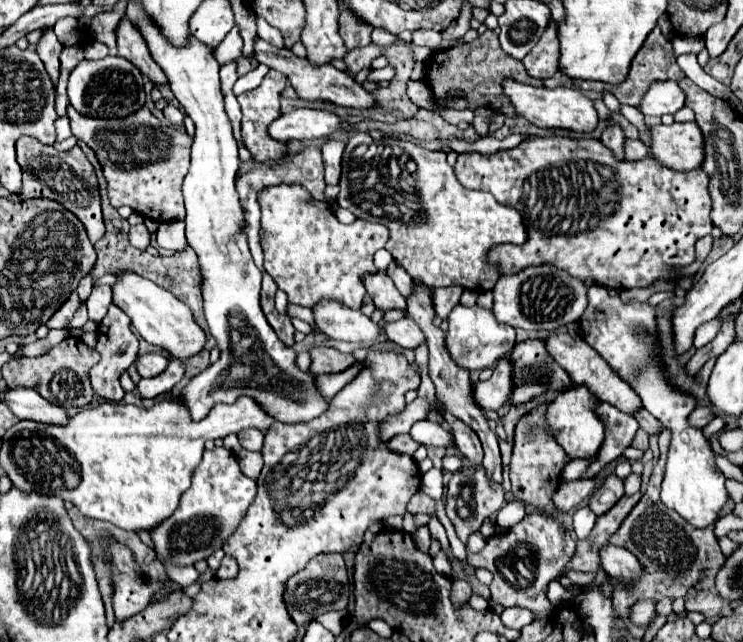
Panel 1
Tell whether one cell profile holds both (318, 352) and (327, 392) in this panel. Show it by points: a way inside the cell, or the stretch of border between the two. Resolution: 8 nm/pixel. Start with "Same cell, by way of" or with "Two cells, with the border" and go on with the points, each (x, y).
Two cells, with the border (315, 377), (319, 375), (345, 372), (347, 369), (349, 369), (350, 366), (355, 365), (356, 362)

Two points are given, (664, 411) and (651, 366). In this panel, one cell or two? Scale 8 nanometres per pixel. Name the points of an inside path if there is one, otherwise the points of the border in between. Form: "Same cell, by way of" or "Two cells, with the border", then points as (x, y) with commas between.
Same cell, by way of (656, 389)

